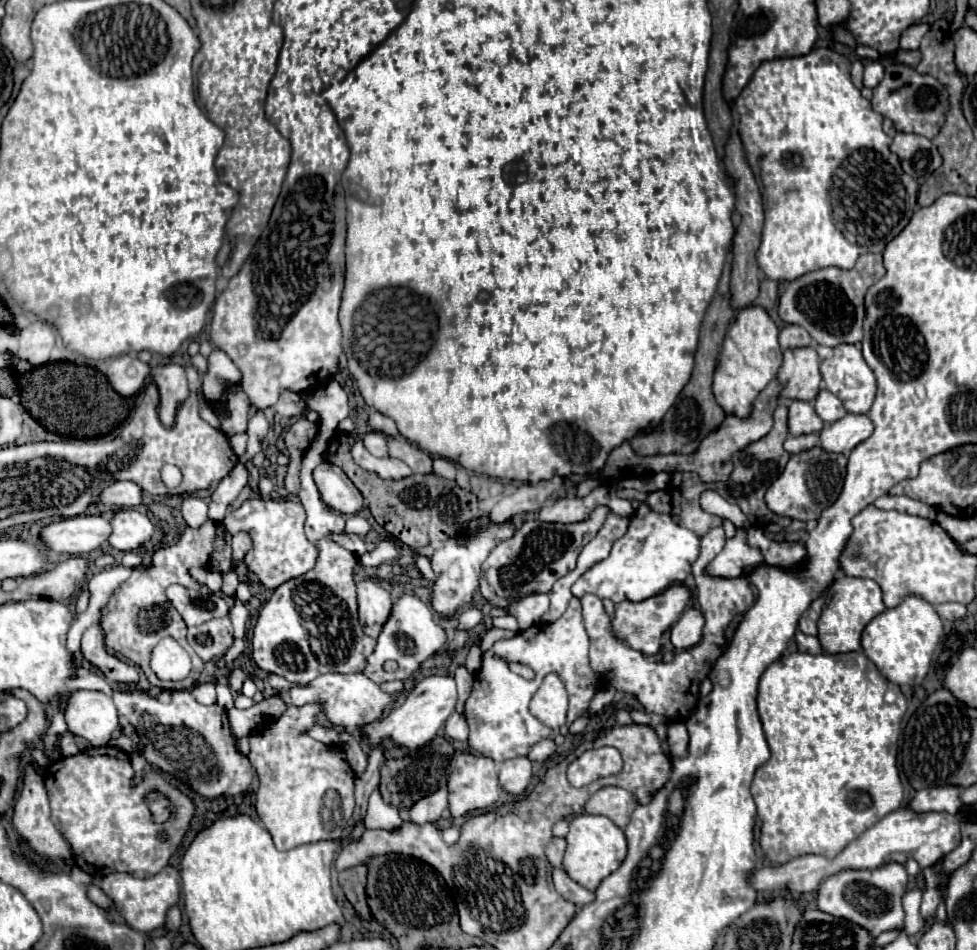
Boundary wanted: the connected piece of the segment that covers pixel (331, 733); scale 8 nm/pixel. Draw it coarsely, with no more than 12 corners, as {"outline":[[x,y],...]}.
{"outline":[[315,726],[307,734],[327,745],[339,743],[333,727]]}

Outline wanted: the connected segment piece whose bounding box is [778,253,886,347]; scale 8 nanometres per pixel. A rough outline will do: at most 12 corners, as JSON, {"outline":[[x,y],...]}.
{"outline":[[882,255],[788,283],[778,315],[820,345],[862,341]]}

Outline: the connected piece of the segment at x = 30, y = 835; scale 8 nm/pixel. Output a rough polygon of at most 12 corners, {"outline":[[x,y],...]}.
{"outline":[[24,769],[12,825],[38,855],[70,859],[44,777]]}

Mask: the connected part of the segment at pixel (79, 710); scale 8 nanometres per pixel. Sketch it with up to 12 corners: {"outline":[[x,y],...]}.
{"outline":[[102,691],[66,701],[70,733],[104,747],[118,711]]}

